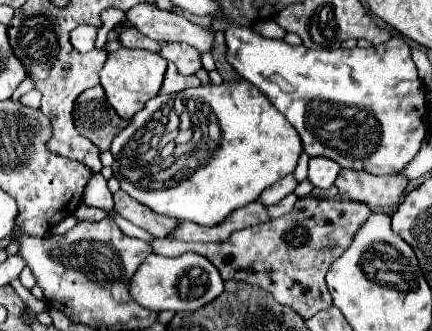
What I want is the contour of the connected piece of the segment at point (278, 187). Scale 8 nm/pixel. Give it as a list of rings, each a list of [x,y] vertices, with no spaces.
[[[290,173],[290,175],[286,175],[286,177],[282,177],[282,181],[276,181],[272,187],[268,187],[268,189],[258,197],[258,201],[264,203],[264,205],[274,205],[274,203],[282,201],[282,197],[294,193],[296,185],[298,185],[298,183],[296,183],[296,179],[294,179],[294,173]]]

